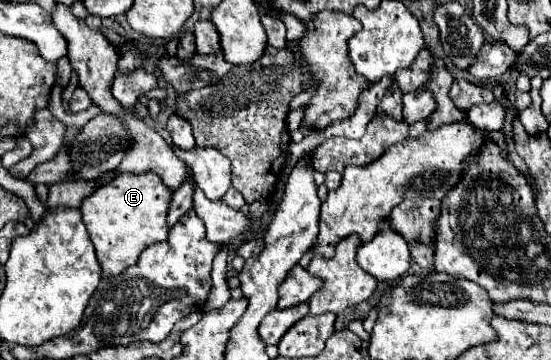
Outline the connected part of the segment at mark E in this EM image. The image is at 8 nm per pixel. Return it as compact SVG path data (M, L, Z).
M121 174L81 202L79 210L97 252L101 278L119 276L139 260L145 248L167 240L169 228L165 218L171 194L157 174Z

